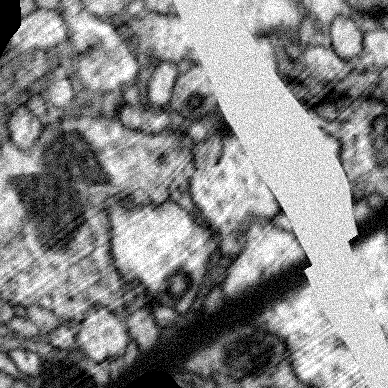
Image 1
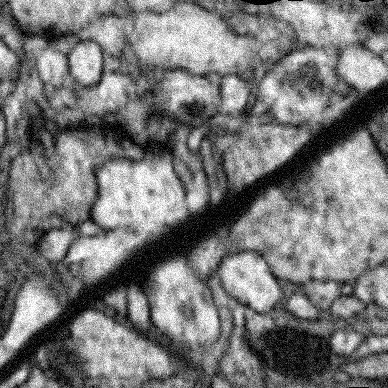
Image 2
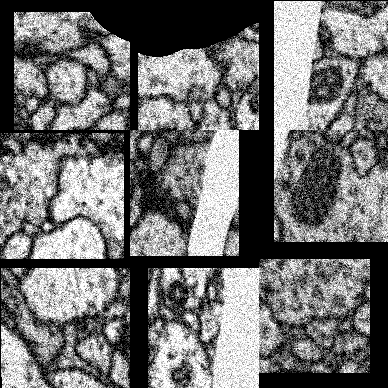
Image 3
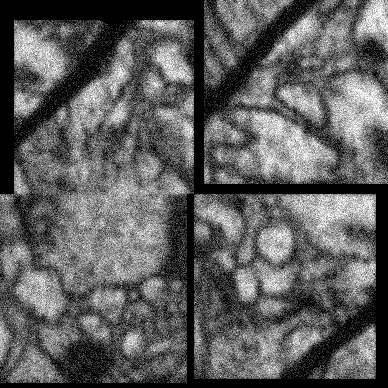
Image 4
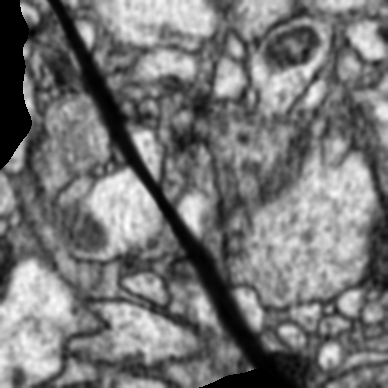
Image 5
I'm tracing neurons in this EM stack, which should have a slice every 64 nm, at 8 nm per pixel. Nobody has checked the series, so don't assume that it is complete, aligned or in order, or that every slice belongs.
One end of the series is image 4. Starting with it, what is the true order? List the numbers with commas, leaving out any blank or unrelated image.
4, 5, 3, 2, 1

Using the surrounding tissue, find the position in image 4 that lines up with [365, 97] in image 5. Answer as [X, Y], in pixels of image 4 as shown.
[172, 116]

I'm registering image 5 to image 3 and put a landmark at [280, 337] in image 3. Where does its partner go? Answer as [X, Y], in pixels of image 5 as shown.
[267, 320]

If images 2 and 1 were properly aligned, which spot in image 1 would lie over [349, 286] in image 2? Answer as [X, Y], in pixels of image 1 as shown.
[18, 309]

